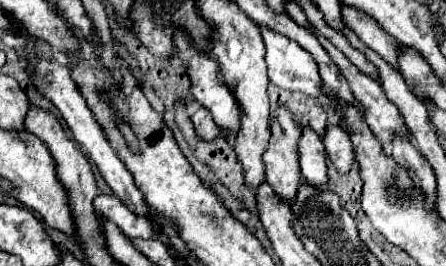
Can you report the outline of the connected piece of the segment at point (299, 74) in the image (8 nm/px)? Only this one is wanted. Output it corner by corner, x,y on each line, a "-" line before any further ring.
261,27
261,35
267,47
265,61
271,83
287,91
301,91
313,99
323,99
323,81
313,57
295,41
271,29

